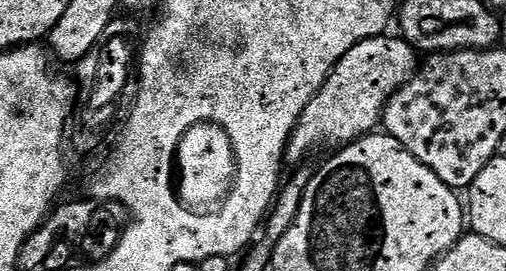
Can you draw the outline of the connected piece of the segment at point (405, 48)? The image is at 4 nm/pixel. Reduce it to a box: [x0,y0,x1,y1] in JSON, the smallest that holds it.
[285,34,419,166]

